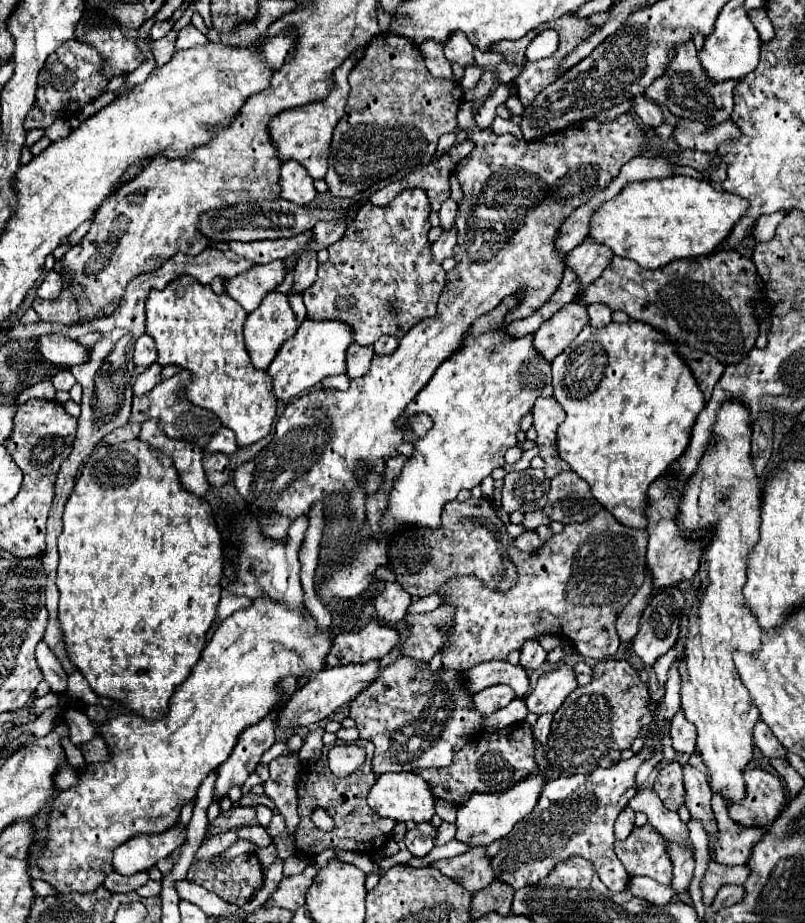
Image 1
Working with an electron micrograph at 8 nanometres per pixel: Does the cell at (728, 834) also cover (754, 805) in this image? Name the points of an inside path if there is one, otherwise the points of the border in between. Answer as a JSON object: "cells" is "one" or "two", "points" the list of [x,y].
{"cells":"two","points":[[727,805],[730,816],[737,823],[740,823],[742,826],[766,828]]}

